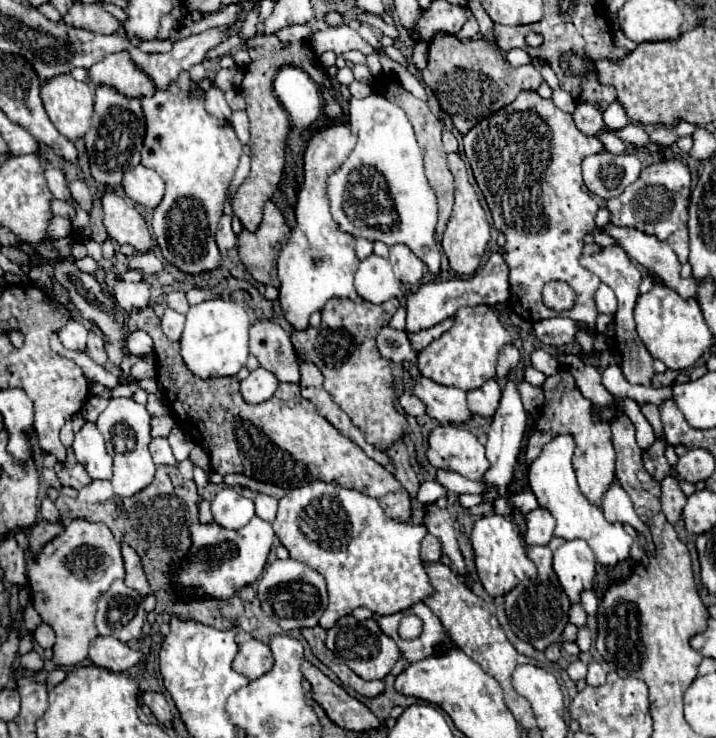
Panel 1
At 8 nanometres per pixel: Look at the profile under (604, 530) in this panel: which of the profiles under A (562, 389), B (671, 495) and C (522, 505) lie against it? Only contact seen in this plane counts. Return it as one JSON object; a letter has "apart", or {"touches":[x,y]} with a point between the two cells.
{"A":{"touches":[572,464]},"B":"apart","C":{"touches":[535,496]}}

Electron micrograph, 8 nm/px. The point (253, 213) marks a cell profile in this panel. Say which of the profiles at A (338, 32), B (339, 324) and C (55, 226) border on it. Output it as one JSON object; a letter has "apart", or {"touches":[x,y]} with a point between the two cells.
{"A":{"touches":[314,51]},"B":"apart","C":"apart"}

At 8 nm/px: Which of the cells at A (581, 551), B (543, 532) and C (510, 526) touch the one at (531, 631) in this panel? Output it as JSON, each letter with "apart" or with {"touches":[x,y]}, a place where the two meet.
{"A":{"touches":[558,579]},"B":{"touches":[536,545]},"C":{"touches":[526,579]}}

